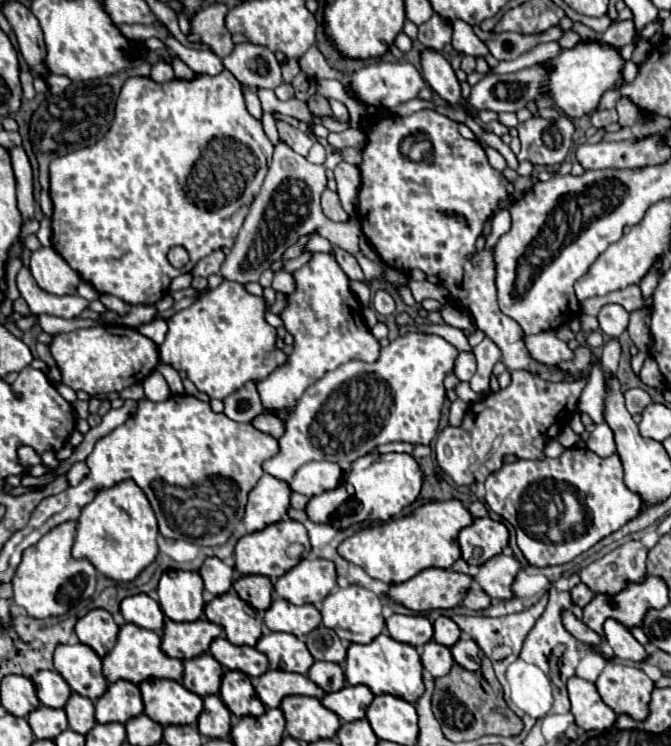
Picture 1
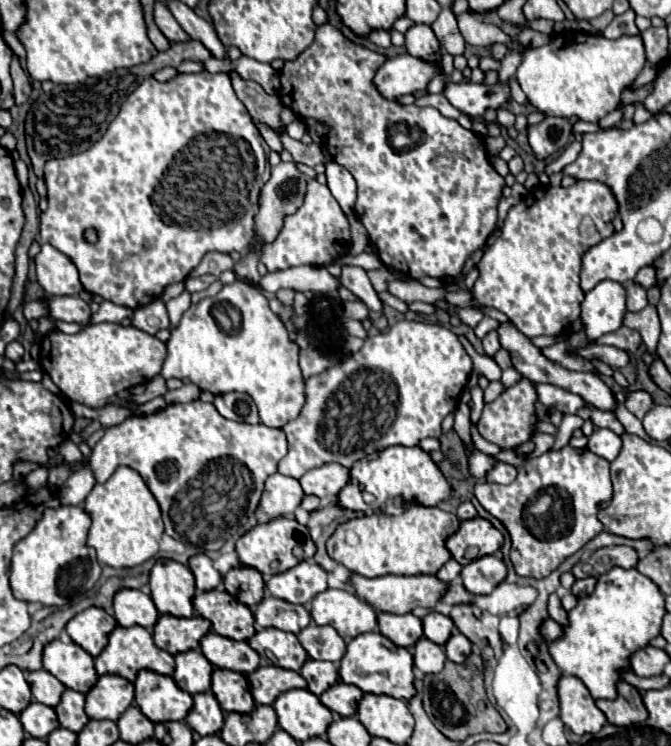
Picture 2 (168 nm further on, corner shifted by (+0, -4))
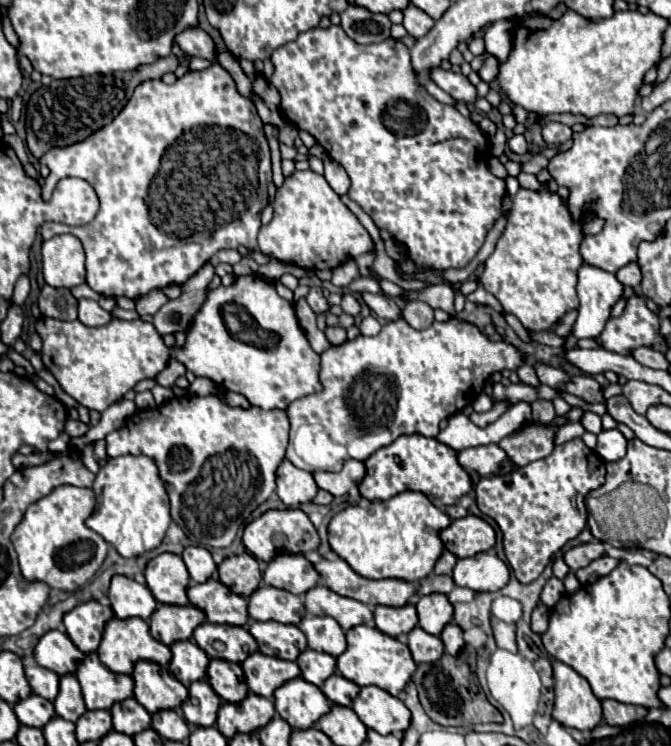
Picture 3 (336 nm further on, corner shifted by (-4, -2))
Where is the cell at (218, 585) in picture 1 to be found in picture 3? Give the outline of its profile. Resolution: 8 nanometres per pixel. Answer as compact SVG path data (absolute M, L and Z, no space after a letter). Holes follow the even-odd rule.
M188 546L182 554L182 560L190 572L190 578L194 582L206 582L216 574L216 562L212 560L212 554L202 546Z

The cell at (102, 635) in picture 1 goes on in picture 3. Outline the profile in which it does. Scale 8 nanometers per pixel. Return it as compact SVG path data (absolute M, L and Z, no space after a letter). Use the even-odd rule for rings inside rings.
M96 600L78 604L72 612L64 616L66 634L84 654L96 652L106 628L106 622L114 618L110 606L102 606Z

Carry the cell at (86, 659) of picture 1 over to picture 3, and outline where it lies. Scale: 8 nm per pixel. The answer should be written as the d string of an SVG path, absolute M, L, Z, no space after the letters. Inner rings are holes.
M50 630L46 632L36 650L34 650L34 658L42 668L48 668L52 672L56 672L58 676L66 676L66 674L76 674L76 664L80 664L80 660L84 660L84 652L80 652L74 642L58 632L58 630Z

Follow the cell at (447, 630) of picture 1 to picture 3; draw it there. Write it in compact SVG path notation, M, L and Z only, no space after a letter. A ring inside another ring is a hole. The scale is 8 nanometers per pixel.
M444 594L422 596L420 602L416 604L416 610L420 618L420 628L424 628L428 634L434 634L434 636L440 636L444 626L454 616L454 608Z

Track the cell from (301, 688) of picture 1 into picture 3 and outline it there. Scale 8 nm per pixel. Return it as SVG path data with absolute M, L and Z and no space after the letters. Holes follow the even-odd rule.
M262 652L248 656L242 662L242 670L244 670L244 678L246 678L250 692L264 696L268 700L274 698L276 688L300 676L300 668L296 662L264 656Z

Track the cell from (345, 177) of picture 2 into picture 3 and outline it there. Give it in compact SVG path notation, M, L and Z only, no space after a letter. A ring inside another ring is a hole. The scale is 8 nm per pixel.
M330 156L324 158L324 178L338 196L344 196L350 188L350 176Z

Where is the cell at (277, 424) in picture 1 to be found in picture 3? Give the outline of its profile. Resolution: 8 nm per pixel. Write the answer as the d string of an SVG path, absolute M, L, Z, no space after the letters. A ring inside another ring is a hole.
M256 274L240 276L232 286L218 286L216 290L208 292L206 302L194 316L184 346L174 346L172 358L184 364L194 376L208 378L216 386L242 394L252 406L262 410L286 410L290 402L322 390L318 380L320 356L310 348L304 332L300 330L294 306L276 294L272 282L262 280Z

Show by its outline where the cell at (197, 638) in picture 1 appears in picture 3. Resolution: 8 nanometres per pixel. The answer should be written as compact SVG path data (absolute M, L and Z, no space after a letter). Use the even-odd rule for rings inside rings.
M158 606L150 618L150 634L154 640L172 646L180 640L190 640L194 630L206 620L196 606Z

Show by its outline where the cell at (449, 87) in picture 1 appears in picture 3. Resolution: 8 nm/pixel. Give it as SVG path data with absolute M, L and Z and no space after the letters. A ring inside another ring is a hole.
M410 4L410 6L404 10L404 28L408 30L408 34L410 34L412 38L424 36L424 34L432 28L432 24L434 24L434 20L432 20L426 12L422 12L420 8L416 8L416 6Z

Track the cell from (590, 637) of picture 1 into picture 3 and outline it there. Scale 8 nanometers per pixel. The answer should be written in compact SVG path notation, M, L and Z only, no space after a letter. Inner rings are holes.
M550 578L548 584L544 586L540 598L542 598L542 602L544 602L548 608L554 608L554 606L560 602L562 594L564 594L564 584L562 584L562 580Z

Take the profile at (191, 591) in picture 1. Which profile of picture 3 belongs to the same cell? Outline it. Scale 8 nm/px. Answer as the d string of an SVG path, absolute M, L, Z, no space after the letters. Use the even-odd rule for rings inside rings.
M160 554L154 560L148 562L146 570L146 584L152 592L152 596L160 604L176 604L186 606L188 604L188 570L180 556L176 554Z

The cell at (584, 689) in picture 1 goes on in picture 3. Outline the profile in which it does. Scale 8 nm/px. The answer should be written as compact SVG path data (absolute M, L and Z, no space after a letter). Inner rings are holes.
M554 660L554 720L576 730L592 730L602 722L602 706L588 680L570 666Z

